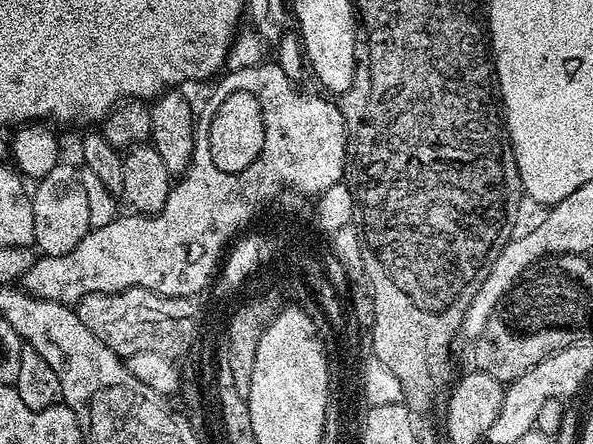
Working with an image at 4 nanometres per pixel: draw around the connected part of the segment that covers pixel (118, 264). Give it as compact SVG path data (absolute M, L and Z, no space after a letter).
M264 62L262 64L254 64L248 68L237 68L228 71L226 74L228 76L212 90L211 97L204 102L203 109L201 107L198 109L191 165L187 167L187 171L182 176L178 177L177 183L172 187L169 198L165 202L165 206L161 206L161 210L154 214L120 215L113 222L109 222L109 226L92 228L91 231L85 234L85 238L81 238L81 242L77 242L77 246L73 246L73 250L69 250L69 254L64 256L40 255L33 262L33 266L29 266L29 270L21 279L23 291L28 292L30 296L45 298L46 300L52 300L58 304L68 306L78 305L79 300L89 294L123 292L127 288L148 288L162 296L189 297L194 290L199 288L200 284L203 284L204 280L207 280L208 272L211 272L212 263L223 241L227 240L227 236L230 236L231 232L235 231L235 228L239 228L248 217L252 216L252 213L256 212L260 205L266 204L267 201L275 200L276 197L280 197L281 193L313 192L319 188L325 191L329 186L340 183L344 179L343 171L348 171L349 168L347 131L345 130L345 122L343 121L341 110L334 99L328 98L323 94L314 96L311 92L302 92L299 89L300 85L291 80L289 74L285 74L285 70L281 70L281 66L276 62Z

